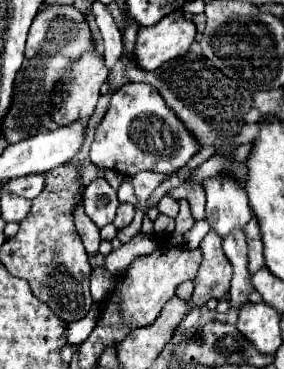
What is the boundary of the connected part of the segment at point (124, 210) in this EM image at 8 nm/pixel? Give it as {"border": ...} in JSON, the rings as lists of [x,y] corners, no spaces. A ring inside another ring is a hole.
{"border":[[[120,204],[114,226],[120,230],[120,228],[128,226],[132,220],[134,220],[134,206],[132,204]]]}

